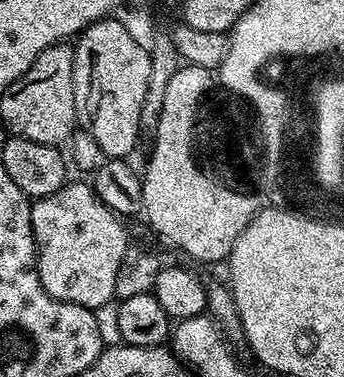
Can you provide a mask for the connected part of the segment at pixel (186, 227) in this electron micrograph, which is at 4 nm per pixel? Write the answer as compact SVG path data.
M183 64L181 68L168 80L168 87L164 91L163 99L160 102L162 110L156 114L156 121L162 125L162 133L153 130L152 141L154 150L150 153L150 162L146 165L146 173L141 174L142 178L142 203L141 212L146 212L150 225L166 241L171 241L178 249L183 249L190 257L198 261L222 261L229 258L234 249L236 239L248 227L250 220L254 218L257 209L254 201L246 201L246 197L234 197L234 193L222 193L210 181L202 181L198 173L194 173L194 165L190 165L190 157L186 157L186 129L190 129L190 117L200 112L198 105L202 101L202 93L210 89L211 70L204 66Z

